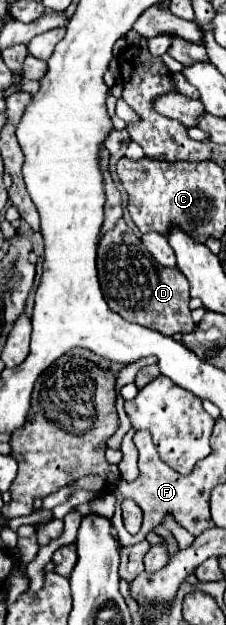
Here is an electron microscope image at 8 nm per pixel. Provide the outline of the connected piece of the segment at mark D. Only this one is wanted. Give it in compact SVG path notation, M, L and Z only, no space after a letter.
M119 220L113 230L105 232L97 252L99 282L111 312L123 316L129 322L157 330L165 336L189 334L195 324L189 310L189 282L181 276L179 268L161 266L131 232L125 220Z

